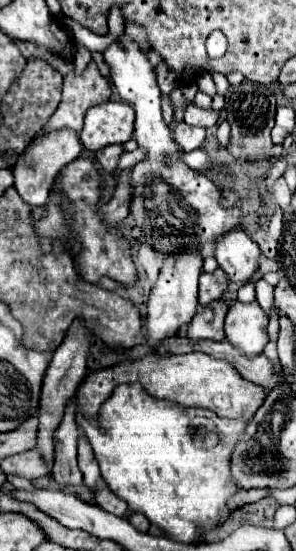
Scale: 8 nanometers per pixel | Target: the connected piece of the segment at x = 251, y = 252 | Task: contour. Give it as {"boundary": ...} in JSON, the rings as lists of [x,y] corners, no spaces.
{"boundary":[[[241,229],[217,239],[215,259],[225,271],[229,281],[247,283],[259,269],[261,251]]]}

